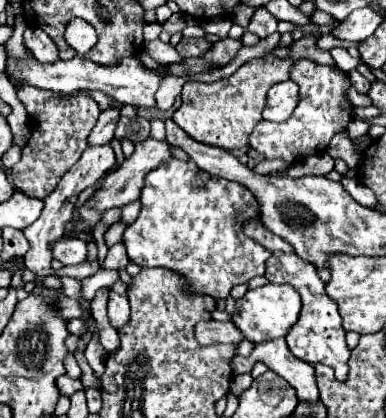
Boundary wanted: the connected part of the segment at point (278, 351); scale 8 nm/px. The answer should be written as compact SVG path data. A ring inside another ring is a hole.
M275 338L273 342L261 342L253 348L253 352L249 356L235 356L233 364L231 364L233 374L251 372L255 362L267 364L269 370L273 370L281 378L285 378L297 390L299 400L305 400L305 402L319 400L313 366L307 362L301 362L299 358L293 358L291 350L287 348L285 338Z

